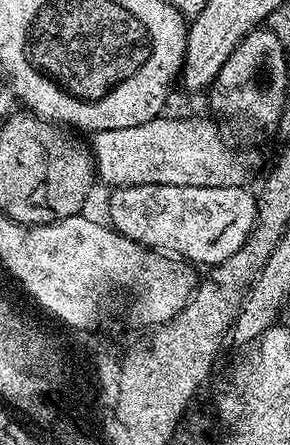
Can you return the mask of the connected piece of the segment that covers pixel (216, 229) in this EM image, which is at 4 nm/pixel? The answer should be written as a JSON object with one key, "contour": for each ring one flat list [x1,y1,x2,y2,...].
{"contour":[[126,185,111,190,108,217,111,228,153,251,175,255,197,266,211,267,230,259,255,225,256,197,239,185,178,187]]}

